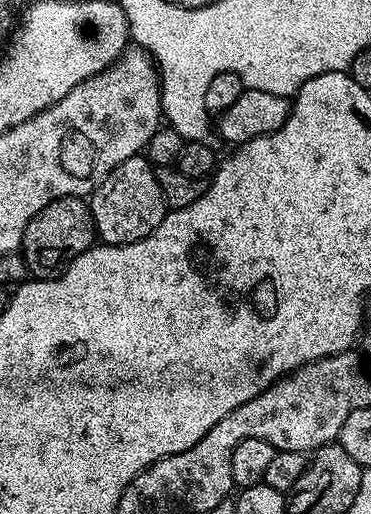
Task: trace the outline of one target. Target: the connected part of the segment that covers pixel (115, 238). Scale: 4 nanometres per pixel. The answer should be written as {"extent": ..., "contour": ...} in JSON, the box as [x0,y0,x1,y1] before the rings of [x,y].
{"extent":[88,155,167,245],"contour":[[[145,155],[123,159],[123,163],[115,167],[115,171],[102,179],[101,184],[88,198],[88,203],[96,236],[106,245],[135,243],[151,235],[151,231],[155,231],[155,227],[159,227],[159,223],[167,215],[157,169]]]}

